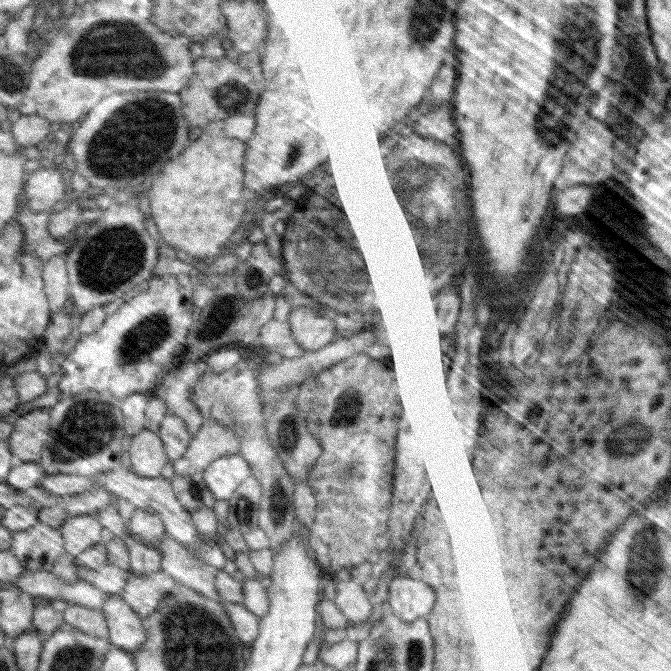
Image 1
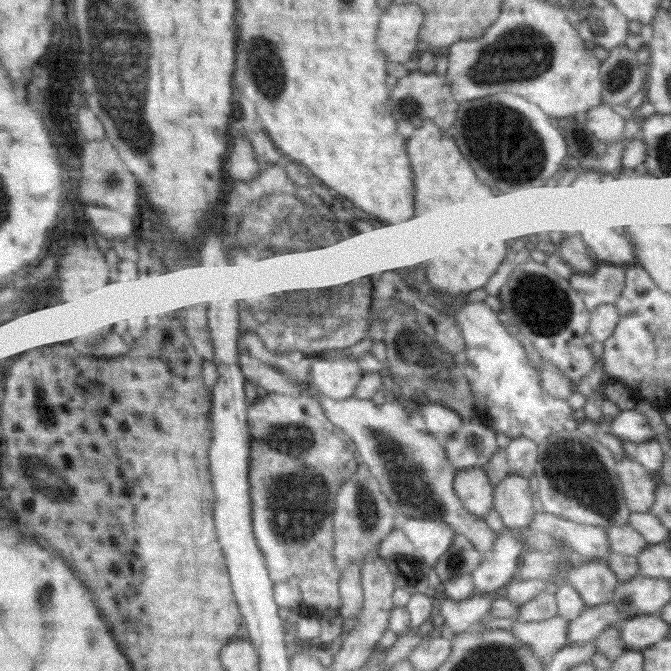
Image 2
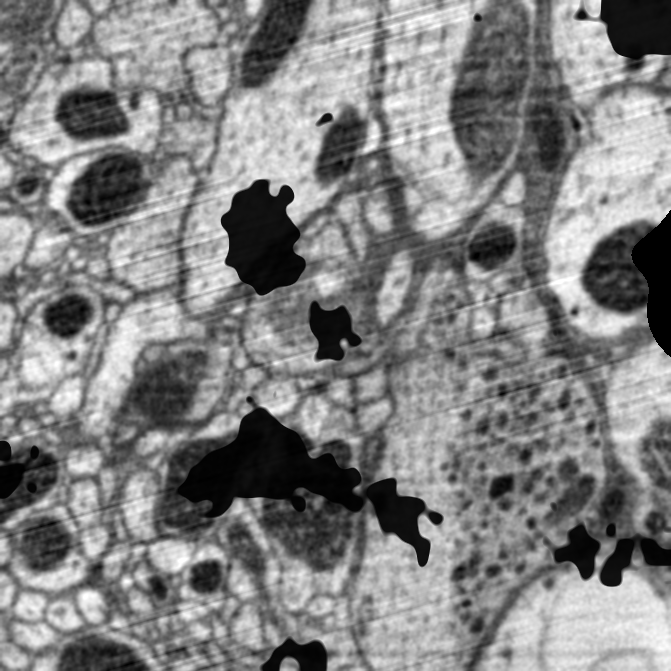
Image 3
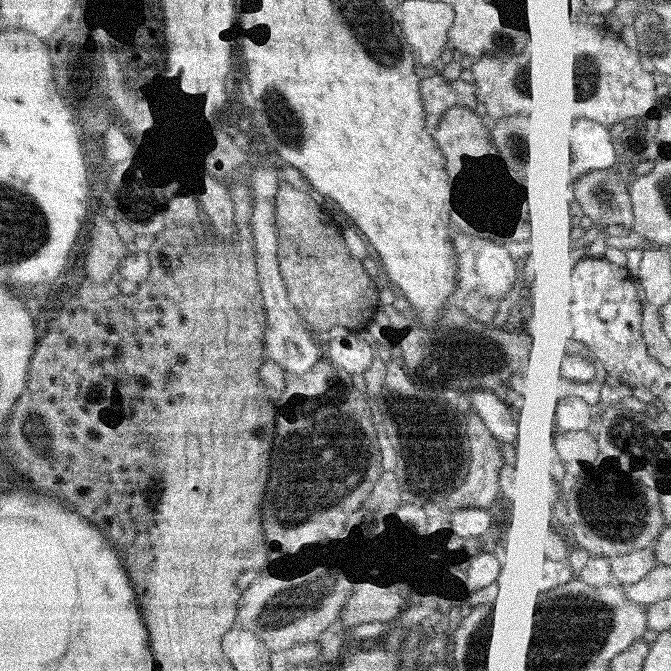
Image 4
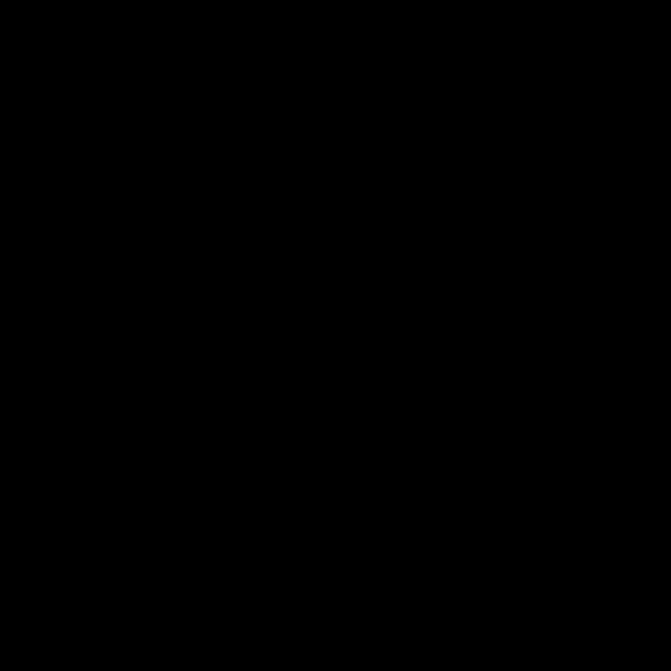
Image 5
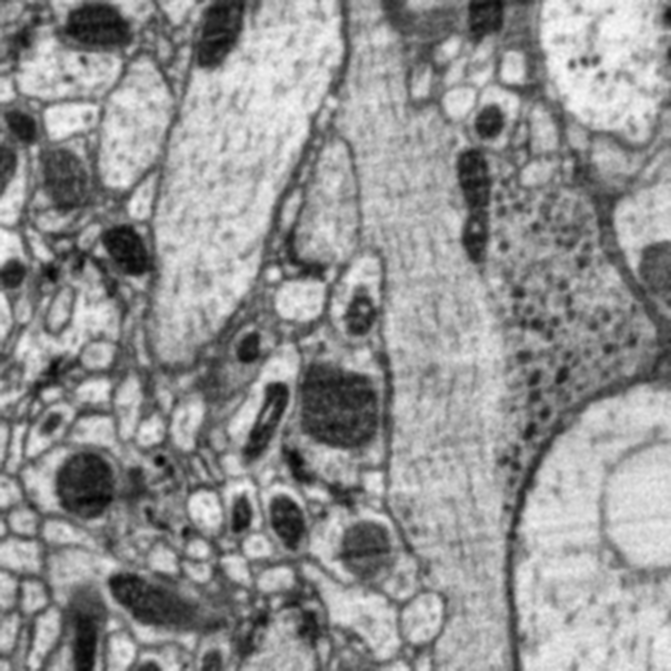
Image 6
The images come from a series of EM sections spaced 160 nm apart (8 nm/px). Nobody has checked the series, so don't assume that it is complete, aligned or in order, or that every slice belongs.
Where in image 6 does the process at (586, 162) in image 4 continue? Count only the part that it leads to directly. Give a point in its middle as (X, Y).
(60, 120)

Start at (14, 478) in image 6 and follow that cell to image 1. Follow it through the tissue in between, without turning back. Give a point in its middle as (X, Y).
(156, 495)

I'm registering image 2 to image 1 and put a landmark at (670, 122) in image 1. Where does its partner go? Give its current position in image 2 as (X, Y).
(18, 144)

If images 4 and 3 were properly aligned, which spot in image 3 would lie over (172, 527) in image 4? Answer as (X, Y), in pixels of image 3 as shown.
(442, 572)

